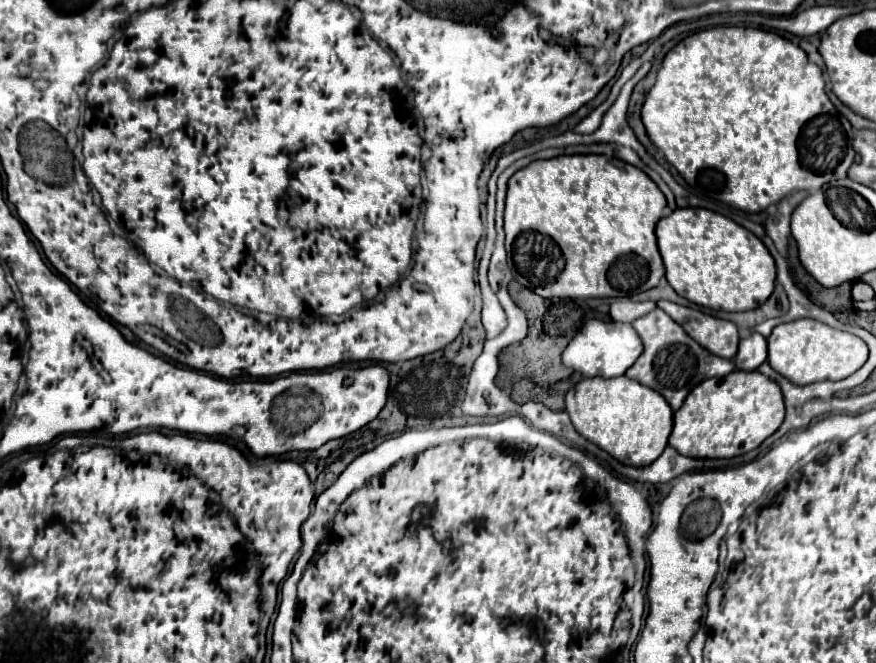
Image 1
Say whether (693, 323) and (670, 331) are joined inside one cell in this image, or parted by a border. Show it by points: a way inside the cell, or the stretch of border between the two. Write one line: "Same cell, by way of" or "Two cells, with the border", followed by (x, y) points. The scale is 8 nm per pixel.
Two cells, with the border (657, 306), (670, 315), (676, 323), (679, 323), (686, 330), (686, 333), (694, 341), (697, 341), (710, 353), (724, 359), (734, 360)

